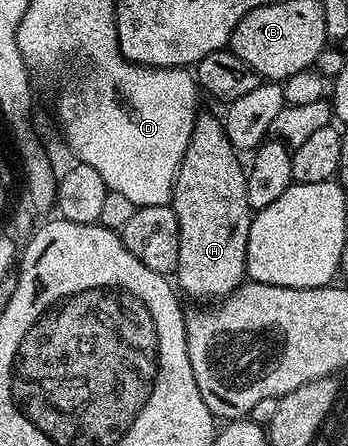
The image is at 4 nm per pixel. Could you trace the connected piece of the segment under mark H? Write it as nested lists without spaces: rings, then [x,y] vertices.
[[[201,112],[176,172],[170,202],[178,217],[178,267],[174,281],[196,303],[215,303],[245,284],[248,236],[254,212],[247,205],[247,172],[219,116]]]

